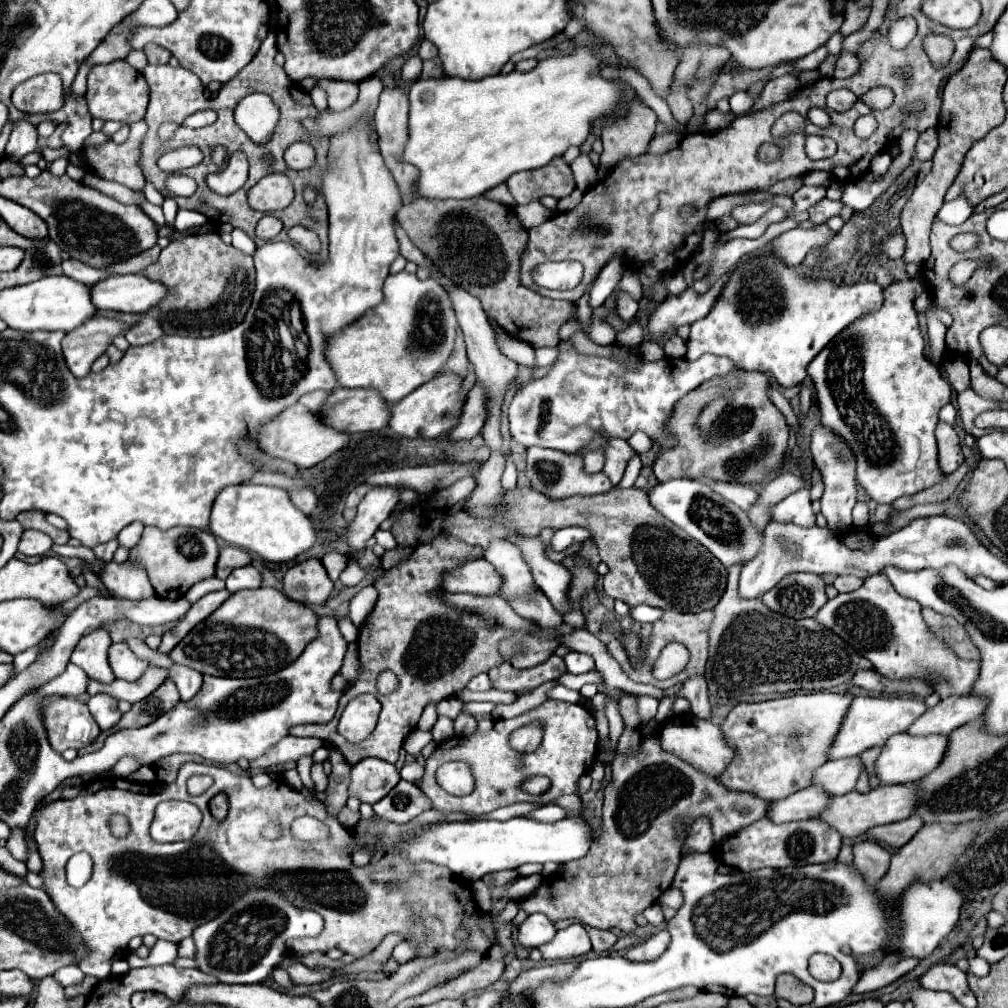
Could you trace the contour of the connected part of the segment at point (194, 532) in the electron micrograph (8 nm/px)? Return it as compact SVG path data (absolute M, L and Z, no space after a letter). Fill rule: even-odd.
M145 526L141 540L129 550L129 560L141 564L147 570L149 582L161 598L181 598L195 582L213 576L217 556L219 546L213 534L185 526L175 526L169 530Z

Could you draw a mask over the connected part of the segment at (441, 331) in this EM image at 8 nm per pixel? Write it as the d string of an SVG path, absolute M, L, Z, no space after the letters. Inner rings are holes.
M407 272L387 276L383 286L383 302L367 310L359 320L347 324L343 330L331 334L323 344L323 356L331 366L339 386L373 388L387 404L399 402L439 374L455 374L459 378L465 378L469 374L465 342L449 294L433 278L417 280L415 274Z

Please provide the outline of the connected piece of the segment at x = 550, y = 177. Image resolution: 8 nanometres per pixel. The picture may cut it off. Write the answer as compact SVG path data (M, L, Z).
M553 158L547 166L527 172L517 172L507 180L509 192L515 200L515 206L529 204L541 196L565 198L575 190L575 180L571 166L561 158Z

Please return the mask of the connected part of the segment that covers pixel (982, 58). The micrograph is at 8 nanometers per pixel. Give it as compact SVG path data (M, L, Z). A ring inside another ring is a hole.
M973 48L969 58L965 60L963 68L955 72L943 90L943 108L937 124L939 132L939 148L933 156L933 170L925 176L925 180L913 190L911 198L907 200L901 212L901 228L907 236L907 250L905 250L905 264L923 264L929 254L929 232L931 224L943 206L943 196L951 182L957 176L957 168L965 158L965 152L971 148L975 140L985 138L985 134L1005 120L1005 102L1003 102L1003 86L1007 82L1007 68L991 60L989 50Z

